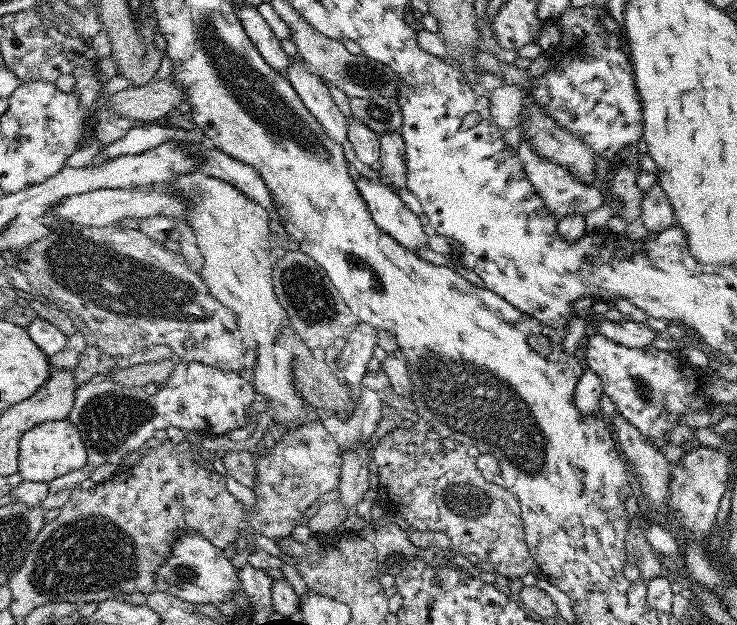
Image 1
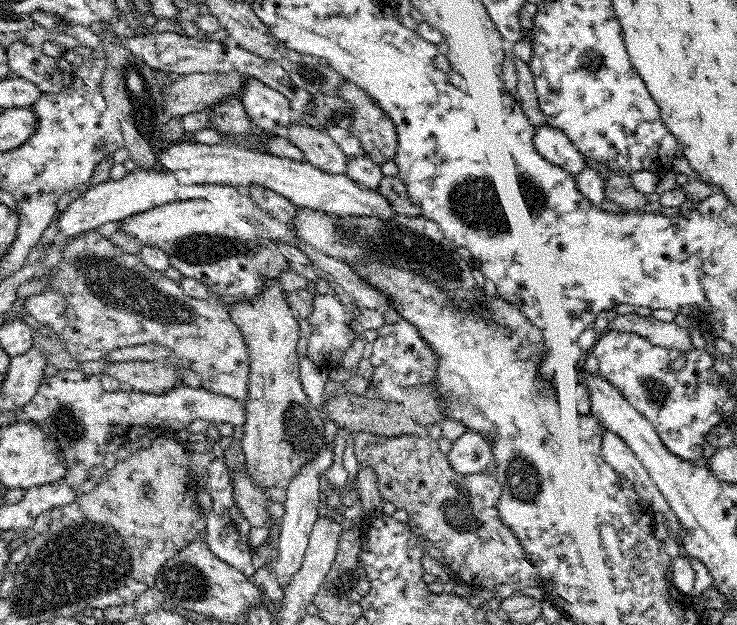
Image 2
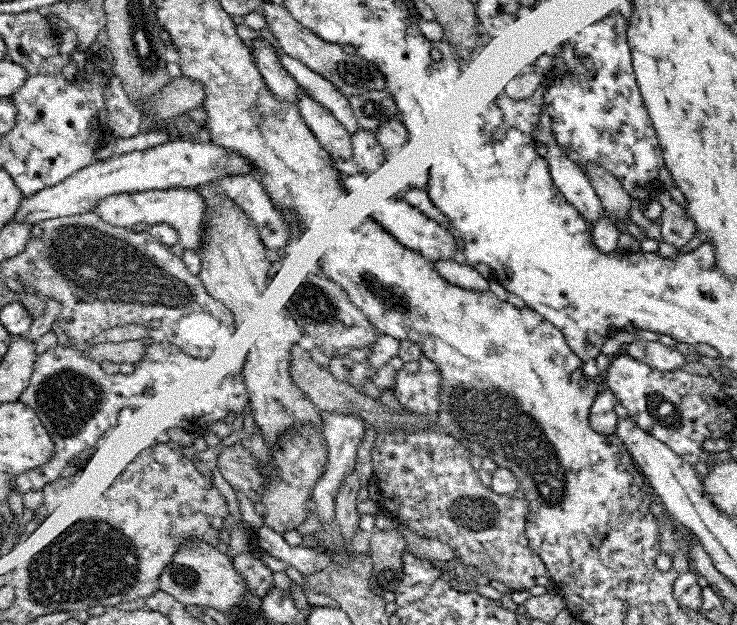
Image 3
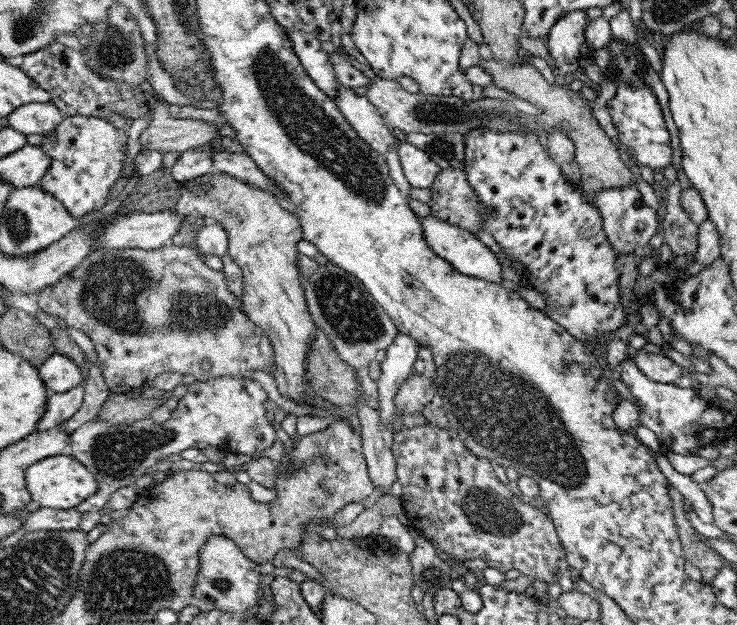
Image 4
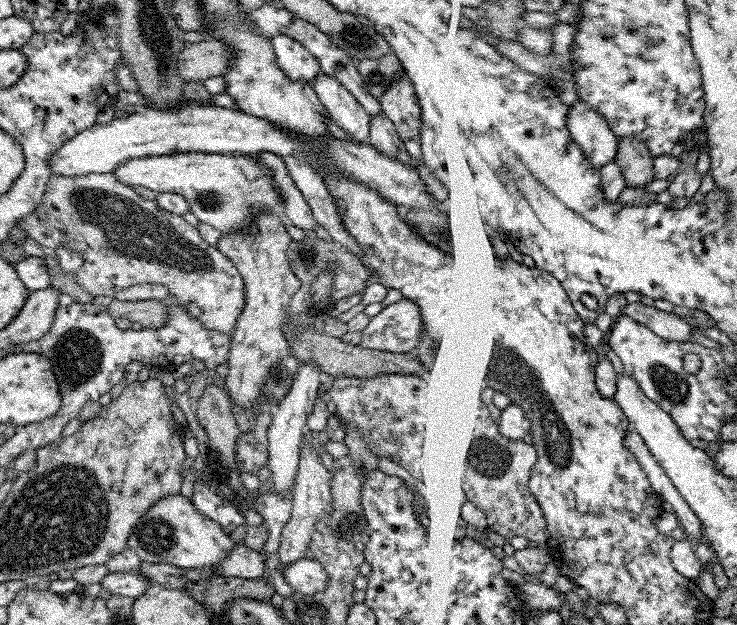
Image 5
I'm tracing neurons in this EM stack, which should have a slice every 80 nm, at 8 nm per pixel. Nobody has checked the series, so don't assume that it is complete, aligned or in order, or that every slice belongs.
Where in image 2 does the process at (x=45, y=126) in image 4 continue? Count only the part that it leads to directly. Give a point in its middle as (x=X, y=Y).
(x=14, y=93)

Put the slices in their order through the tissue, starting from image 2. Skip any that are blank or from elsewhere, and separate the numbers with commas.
2, 5, 3, 1, 4

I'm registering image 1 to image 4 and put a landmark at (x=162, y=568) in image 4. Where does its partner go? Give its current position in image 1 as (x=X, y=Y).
(x=124, y=547)

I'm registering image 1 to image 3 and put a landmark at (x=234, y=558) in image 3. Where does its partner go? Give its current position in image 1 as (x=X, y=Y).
(x=239, y=560)

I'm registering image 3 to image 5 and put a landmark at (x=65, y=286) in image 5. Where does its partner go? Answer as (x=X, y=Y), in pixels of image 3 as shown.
(x=50, y=328)

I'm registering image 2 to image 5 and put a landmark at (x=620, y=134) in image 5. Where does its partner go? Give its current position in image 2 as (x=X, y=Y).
(x=589, y=152)

